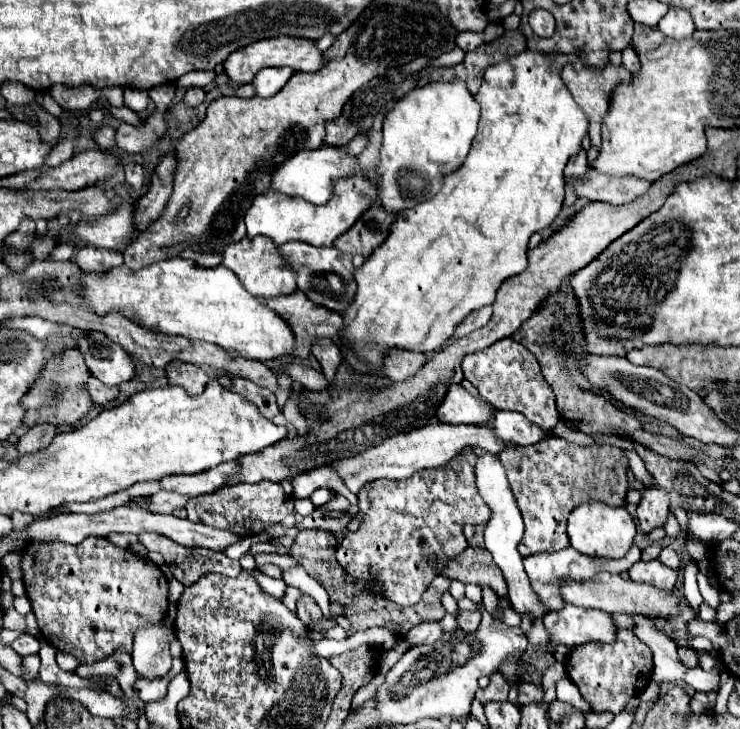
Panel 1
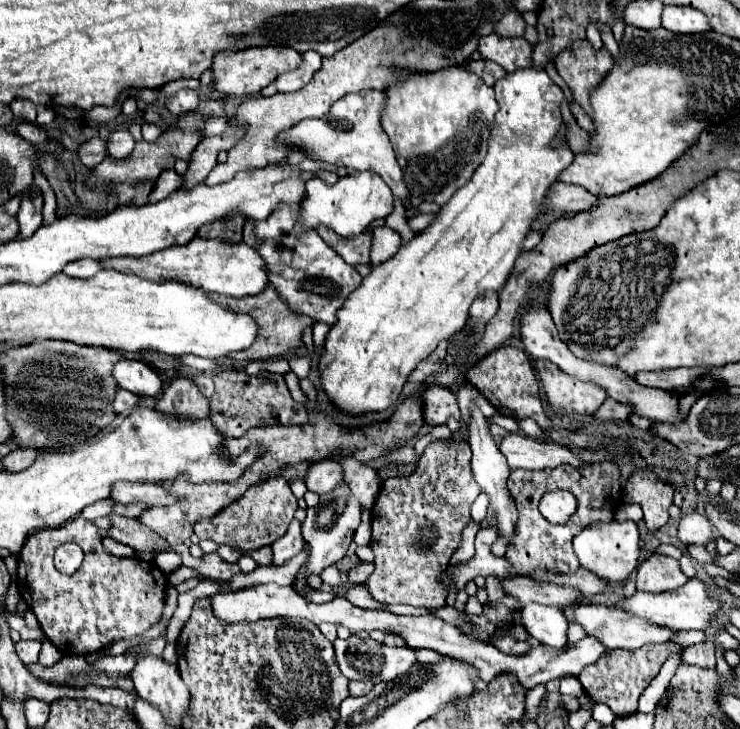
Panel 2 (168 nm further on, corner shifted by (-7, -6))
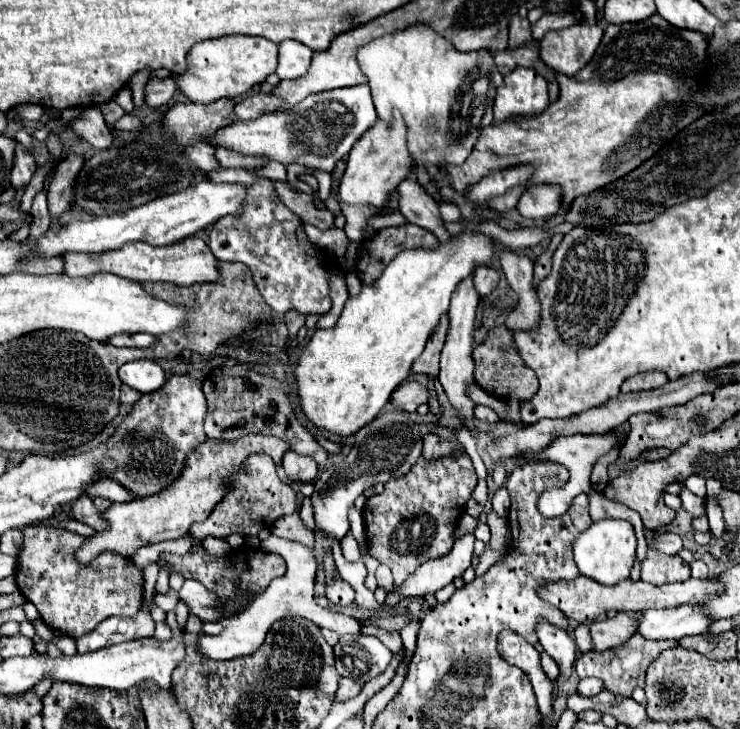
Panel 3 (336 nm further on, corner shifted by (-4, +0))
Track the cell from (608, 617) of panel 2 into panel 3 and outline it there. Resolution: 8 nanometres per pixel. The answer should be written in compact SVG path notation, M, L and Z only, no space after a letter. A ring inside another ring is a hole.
M678 605L666 609L646 609L638 615L638 633L646 639L682 639L708 631L712 623L692 605Z

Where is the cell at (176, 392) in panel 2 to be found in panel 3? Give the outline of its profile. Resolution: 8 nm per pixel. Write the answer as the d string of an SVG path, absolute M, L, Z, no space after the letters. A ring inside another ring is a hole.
M172 375L158 391L142 395L134 411L108 439L110 457L118 463L110 479L130 489L136 497L148 497L162 491L180 475L190 449L206 441L204 417L206 397L202 393L202 383L188 375Z

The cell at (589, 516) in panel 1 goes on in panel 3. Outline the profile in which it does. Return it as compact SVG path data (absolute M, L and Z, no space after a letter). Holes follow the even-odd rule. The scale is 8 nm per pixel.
M624 519L596 521L574 541L574 561L580 569L580 575L590 577L602 585L616 585L618 581L628 579L634 559L636 559L636 535L632 523Z

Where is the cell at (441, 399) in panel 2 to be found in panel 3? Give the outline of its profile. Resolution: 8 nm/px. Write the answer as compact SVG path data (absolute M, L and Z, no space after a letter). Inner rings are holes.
M408 381L402 383L394 393L392 393L392 403L408 413L414 413L418 405L430 401L430 391L426 385L418 381Z

